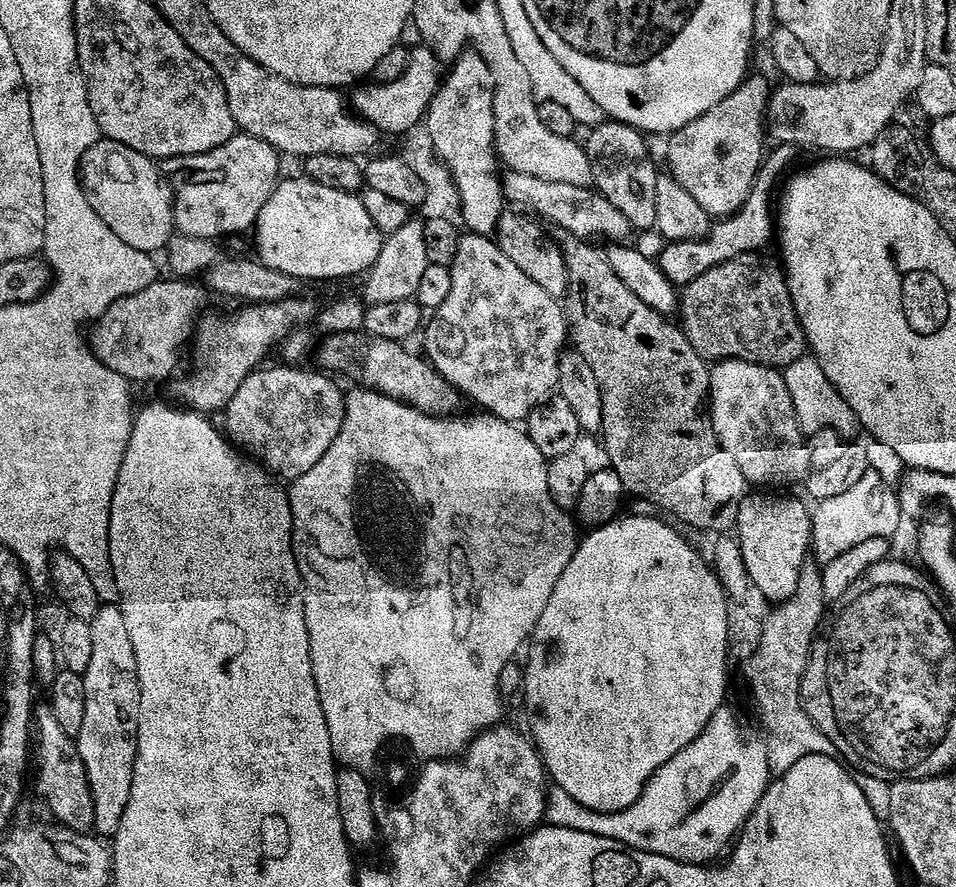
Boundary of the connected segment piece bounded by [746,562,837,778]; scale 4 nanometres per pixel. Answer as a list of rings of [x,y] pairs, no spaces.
[[[808,562],[801,570],[798,588],[793,596],[771,609],[757,652],[746,664],[748,680],[760,703],[760,716],[764,719],[763,735],[768,745],[768,770],[776,778],[786,774],[790,766],[798,766],[798,762],[807,756],[837,755],[834,742],[822,734],[822,730],[808,717],[807,710],[800,703],[802,678],[808,669],[808,659],[812,657],[812,645],[825,619],[822,572],[815,563]]]

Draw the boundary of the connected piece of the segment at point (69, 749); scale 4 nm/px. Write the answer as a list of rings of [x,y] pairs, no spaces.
[[[37,707],[34,712],[34,764],[40,767],[40,781],[36,788],[52,811],[55,823],[70,829],[71,832],[88,834],[93,831],[94,798],[90,794],[90,782],[86,778],[86,766],[80,757],[73,737],[58,726],[51,707]]]

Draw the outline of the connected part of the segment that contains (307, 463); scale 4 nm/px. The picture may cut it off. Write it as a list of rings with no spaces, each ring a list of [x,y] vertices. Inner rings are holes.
[[[300,366],[268,367],[252,372],[234,394],[226,409],[226,436],[265,472],[291,482],[302,478],[306,470],[314,470],[322,462],[322,454],[334,446],[334,438],[342,430],[346,396],[340,393],[337,381],[323,371],[303,372]]]

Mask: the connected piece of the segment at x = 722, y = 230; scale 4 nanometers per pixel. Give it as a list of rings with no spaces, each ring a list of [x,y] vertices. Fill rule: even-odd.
[[[776,146],[765,155],[760,173],[756,175],[750,196],[746,198],[739,210],[730,217],[720,218],[713,223],[707,236],[701,240],[687,240],[677,244],[665,243],[658,261],[662,274],[670,278],[670,282],[678,290],[683,290],[696,278],[701,278],[708,270],[718,267],[722,263],[730,262],[748,253],[763,253],[763,248],[774,240],[774,196],[772,191],[789,175],[792,163],[798,156],[797,149],[791,146]],[[784,176],[784,177],[783,177]],[[781,179],[781,180],[780,180]],[[780,180],[780,181],[779,181]]]

